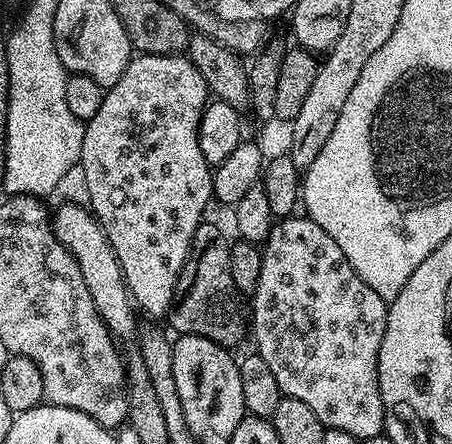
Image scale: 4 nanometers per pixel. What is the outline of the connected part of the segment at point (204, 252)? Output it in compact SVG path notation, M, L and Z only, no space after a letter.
M204 220L200 222L199 227L197 228L197 232L193 236L193 240L191 241L191 251L189 252L189 256L187 257L187 263L185 264L185 268L181 268L181 276L177 280L177 288L175 289L175 299L171 302L171 309L167 311L167 317L165 319L166 325L169 324L176 331L174 332L176 335L182 336L185 334L192 334L193 336L201 336L205 340L213 340L213 344L217 344L218 346L225 346L228 348L235 348L235 345L238 344L239 341L242 340L243 337L248 337L249 334L249 322L245 317L244 311L243 314L239 311L239 301L241 301L241 295L239 293L239 289L233 284L233 272L231 271L231 248L232 243L230 241L227 242L227 238L223 235L223 230L218 226L215 222L210 222L210 220Z

